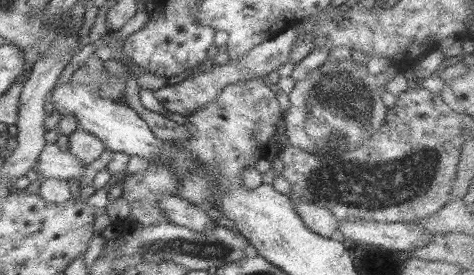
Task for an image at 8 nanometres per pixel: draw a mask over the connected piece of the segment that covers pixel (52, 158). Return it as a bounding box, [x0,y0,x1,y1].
[33,142,84,182]

